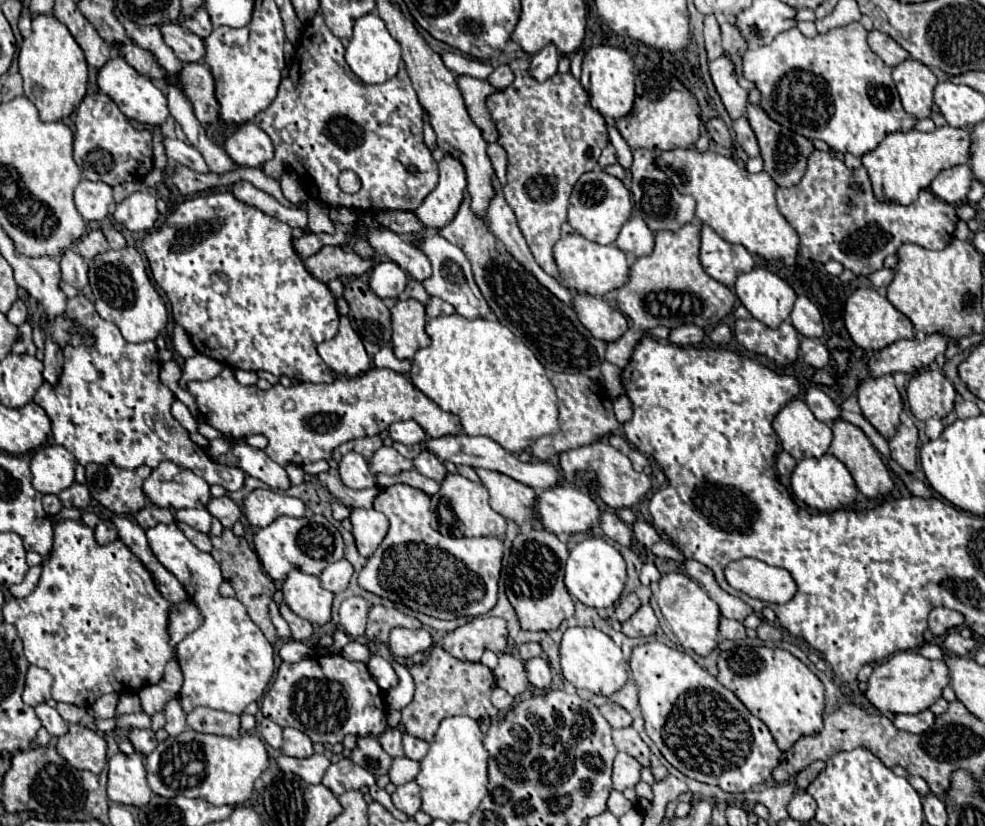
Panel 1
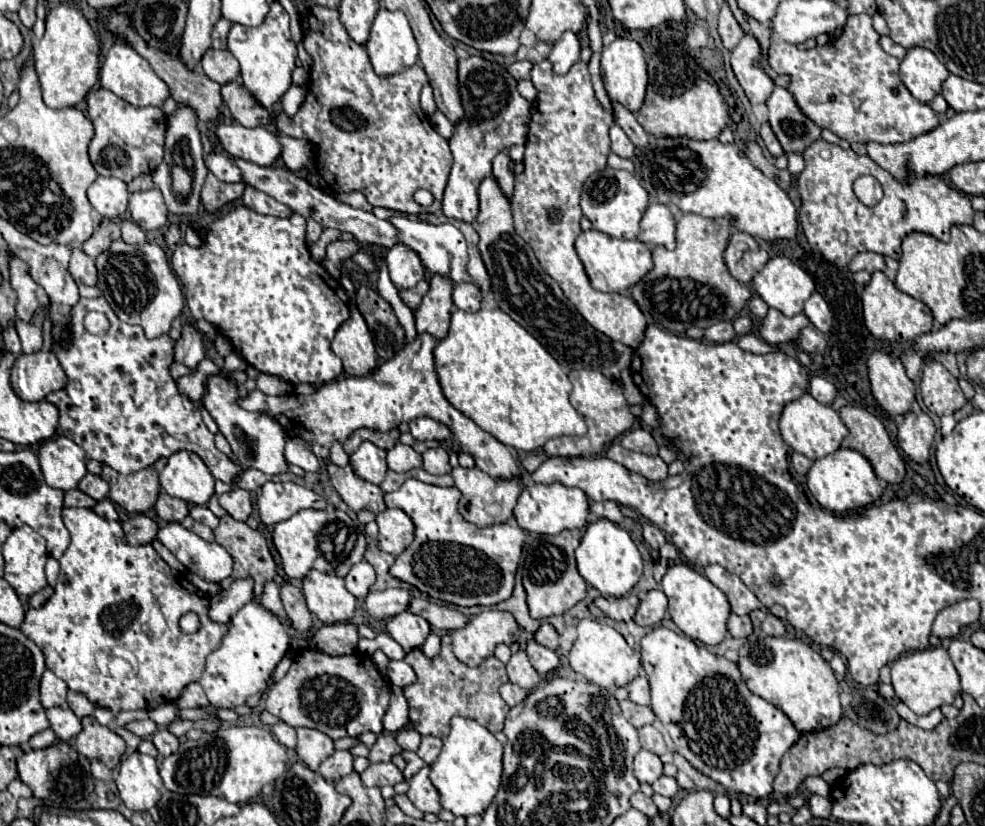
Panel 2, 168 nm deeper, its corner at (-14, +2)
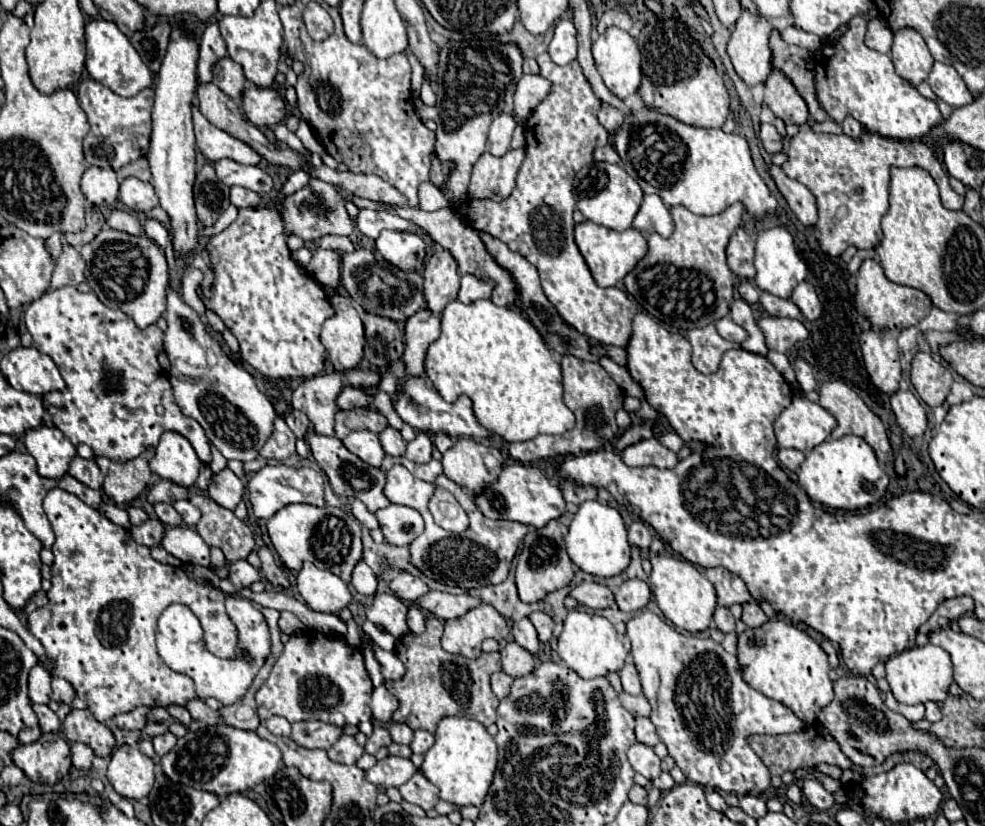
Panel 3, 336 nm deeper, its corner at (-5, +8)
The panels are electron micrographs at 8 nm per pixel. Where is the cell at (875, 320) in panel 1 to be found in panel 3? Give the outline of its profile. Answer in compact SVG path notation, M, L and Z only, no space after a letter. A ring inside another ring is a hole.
M872 258L864 260L860 270L856 272L856 288L858 288L856 308L860 310L860 314L868 316L872 320L872 324L876 324L880 328L888 328L894 334L898 334L904 328L920 324L932 310L932 300L922 290L890 282L886 278L880 262L872 260Z

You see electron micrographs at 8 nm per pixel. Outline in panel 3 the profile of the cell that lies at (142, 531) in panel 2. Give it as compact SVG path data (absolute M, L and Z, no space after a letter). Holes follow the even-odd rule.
M150 518L148 522L144 522L142 526L132 526L130 528L130 534L132 538L142 544L142 546L160 546L162 544L162 534L164 534L164 526L160 520L156 518Z

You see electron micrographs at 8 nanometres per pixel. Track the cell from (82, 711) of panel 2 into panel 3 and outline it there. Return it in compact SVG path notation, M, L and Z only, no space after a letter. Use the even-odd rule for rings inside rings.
M52 676L52 694L50 698L56 702L64 702L64 704L72 704L74 700L74 688L70 686L70 682L66 682L64 678L54 678Z

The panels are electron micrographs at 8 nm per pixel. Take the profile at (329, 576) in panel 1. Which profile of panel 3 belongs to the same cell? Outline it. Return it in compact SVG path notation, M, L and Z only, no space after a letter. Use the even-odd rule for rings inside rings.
M360 560L352 572L352 586L356 588L358 594L366 594L366 596L376 594L378 590L378 576L364 560Z

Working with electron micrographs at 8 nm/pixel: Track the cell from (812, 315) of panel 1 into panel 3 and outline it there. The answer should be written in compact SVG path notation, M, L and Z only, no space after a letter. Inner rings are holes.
M800 282L800 284L792 290L792 296L790 296L790 298L792 298L794 304L802 310L804 318L810 320L810 322L816 320L816 318L823 313L823 306L818 298L818 294L816 294L814 286L808 284L808 282Z

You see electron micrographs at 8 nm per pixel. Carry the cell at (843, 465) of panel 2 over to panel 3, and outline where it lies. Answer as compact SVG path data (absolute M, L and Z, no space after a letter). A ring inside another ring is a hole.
M848 434L838 440L828 438L822 444L818 444L814 450L808 452L804 464L798 468L798 484L806 490L806 494L810 496L812 502L818 502L828 508L838 508L838 510L860 510L870 504L876 504L886 494L888 474L880 468L874 450L862 438Z

